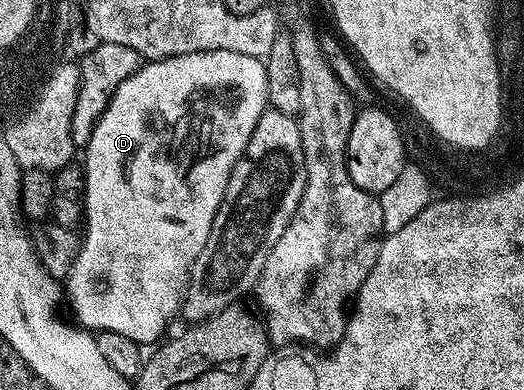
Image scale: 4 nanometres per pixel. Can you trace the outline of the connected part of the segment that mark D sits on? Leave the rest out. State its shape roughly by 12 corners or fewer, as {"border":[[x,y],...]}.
{"border":[[264,59],[126,77],[84,151],[75,322],[165,338]]}

